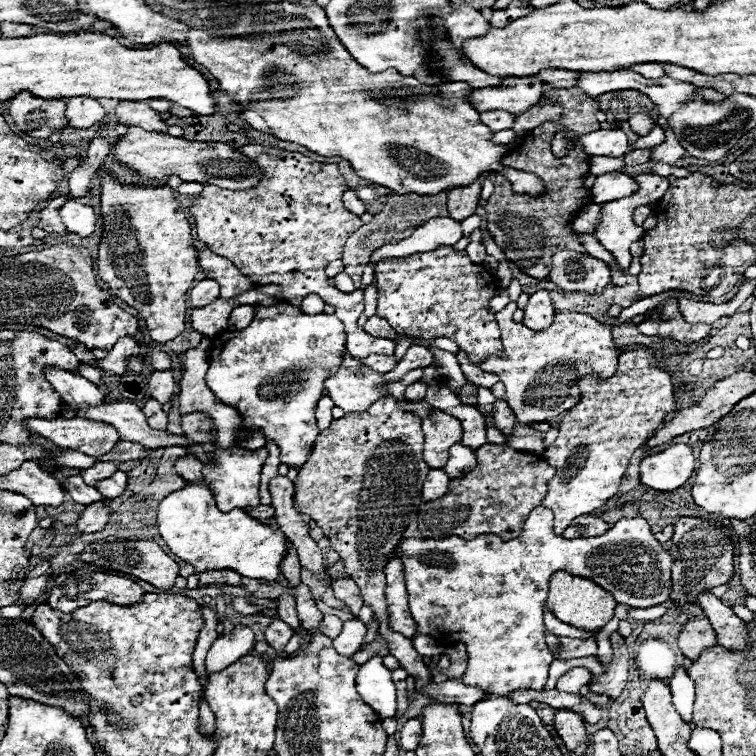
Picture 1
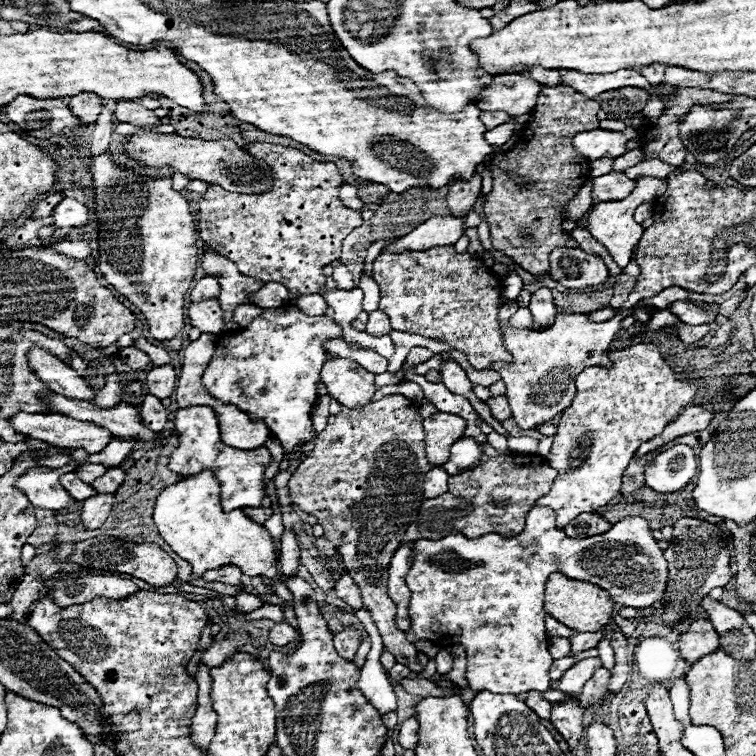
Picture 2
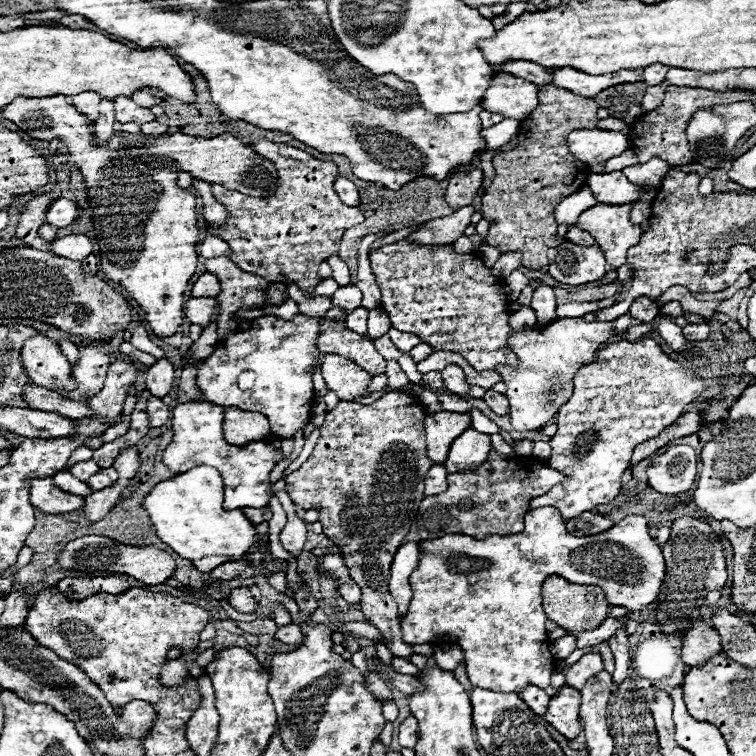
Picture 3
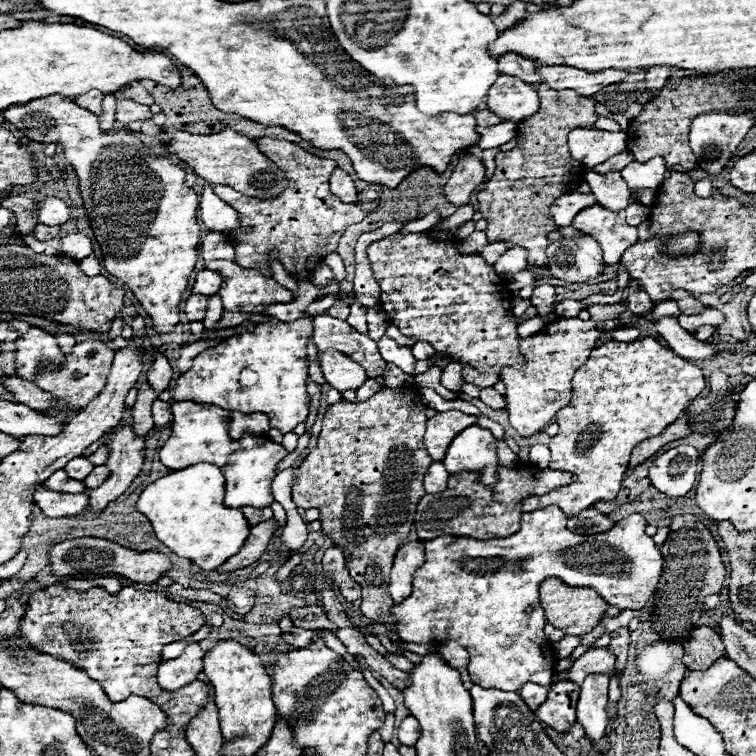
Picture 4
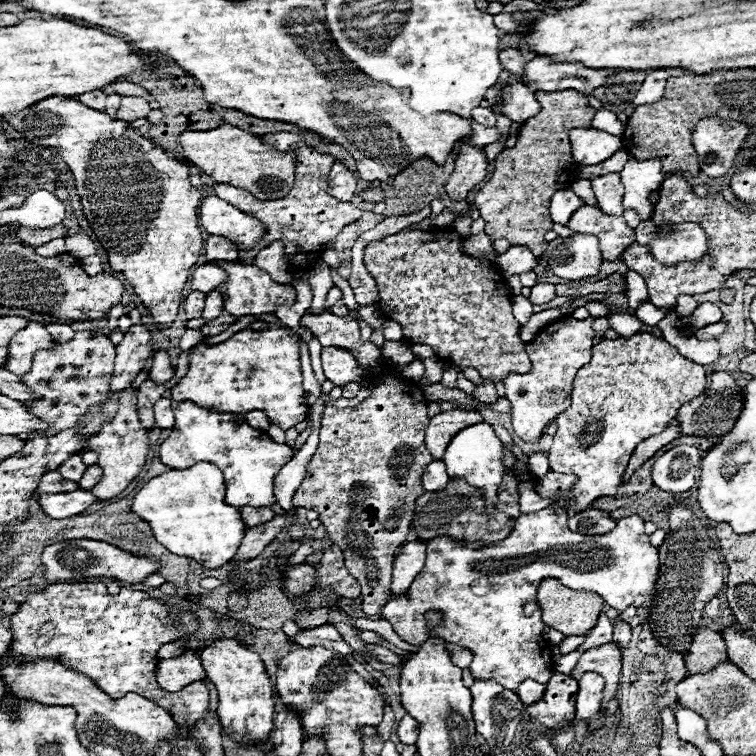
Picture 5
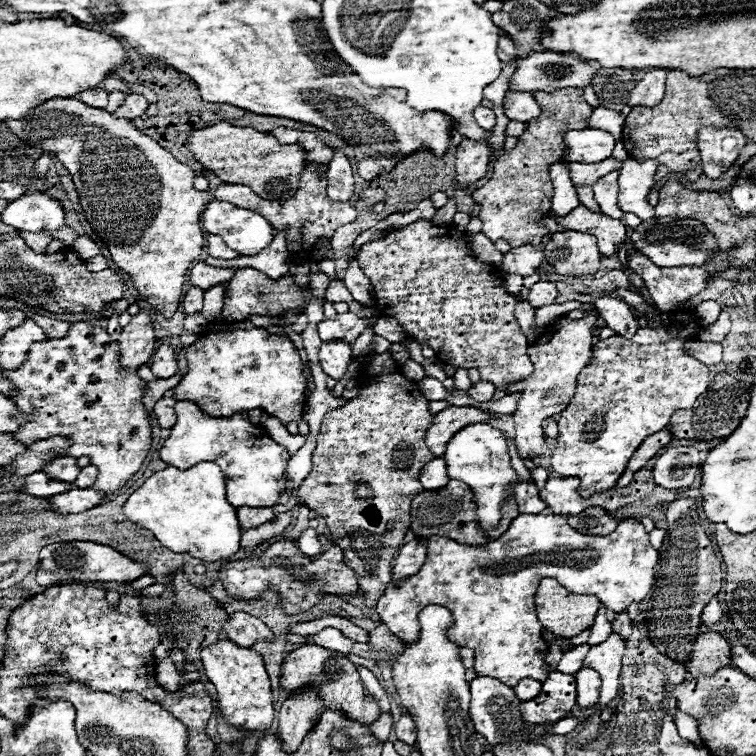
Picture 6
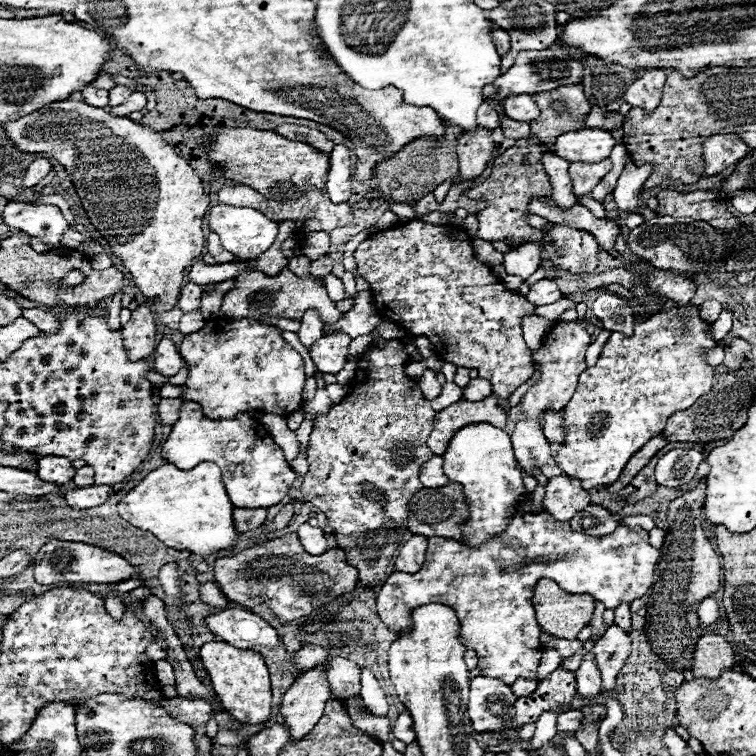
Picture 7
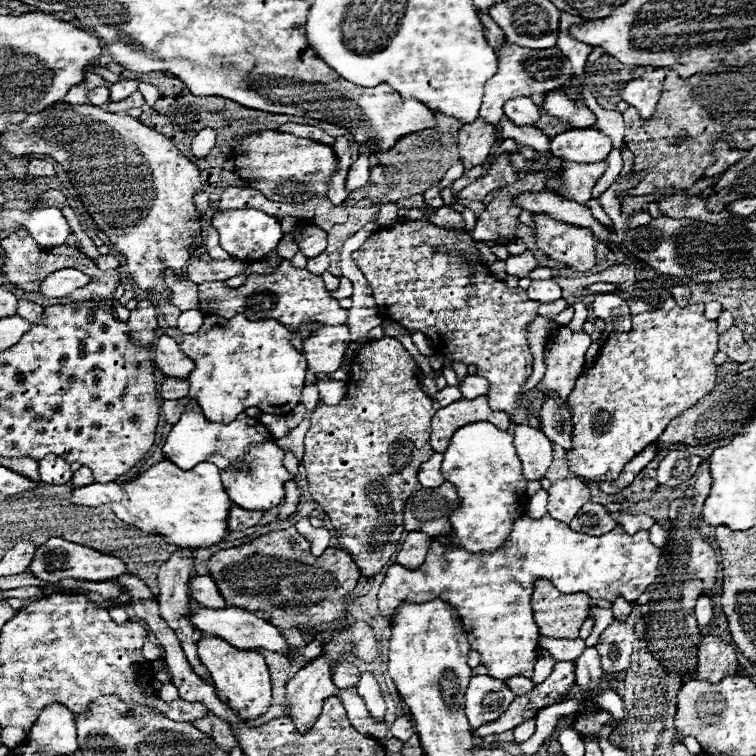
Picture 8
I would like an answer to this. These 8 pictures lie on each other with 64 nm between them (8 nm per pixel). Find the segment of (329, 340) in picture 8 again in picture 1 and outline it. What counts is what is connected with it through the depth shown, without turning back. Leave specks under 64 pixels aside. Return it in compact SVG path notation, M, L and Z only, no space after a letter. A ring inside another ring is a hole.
M346 356L346 358L342 360L342 364L338 366L338 370L336 370L332 376L326 378L324 386L326 386L328 396L334 400L334 404L336 404L338 408L342 408L344 412L364 412L364 410L370 408L370 404L374 404L374 402L380 400L382 396L392 396L392 398L396 398L396 400L402 404L402 410L414 412L414 414L418 414L418 416L424 418L424 416L432 410L432 408L428 406L428 402L408 402L408 400L404 400L404 388L406 388L408 384L414 384L416 380L420 380L420 378L422 378L422 372L424 372L424 368L414 368L414 370L410 370L402 380L390 382L390 384L382 384L382 374L378 374L378 372L366 368L358 358Z

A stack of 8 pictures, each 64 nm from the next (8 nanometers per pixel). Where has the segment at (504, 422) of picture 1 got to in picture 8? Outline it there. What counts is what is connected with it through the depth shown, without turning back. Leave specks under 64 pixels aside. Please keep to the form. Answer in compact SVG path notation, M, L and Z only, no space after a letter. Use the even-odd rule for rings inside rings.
M466 374L462 384L460 384L460 392L464 398L478 398L478 396L484 396L486 394L486 388L488 388L488 382L486 378L482 376L474 376L474 374Z

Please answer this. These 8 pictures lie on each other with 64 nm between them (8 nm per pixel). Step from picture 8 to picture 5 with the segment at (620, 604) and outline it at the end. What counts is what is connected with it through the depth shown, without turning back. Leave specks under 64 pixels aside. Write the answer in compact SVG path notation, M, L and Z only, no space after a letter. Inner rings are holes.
M618 622L614 626L614 642L624 650L630 642L630 624L628 622Z

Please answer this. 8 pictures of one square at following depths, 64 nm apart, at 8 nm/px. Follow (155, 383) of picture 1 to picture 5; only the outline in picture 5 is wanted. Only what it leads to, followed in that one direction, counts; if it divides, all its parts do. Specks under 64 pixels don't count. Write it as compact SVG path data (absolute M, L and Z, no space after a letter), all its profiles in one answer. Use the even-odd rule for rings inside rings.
M158 350L152 358L152 368L150 368L150 380L154 382L166 382L174 376L174 366L166 350Z

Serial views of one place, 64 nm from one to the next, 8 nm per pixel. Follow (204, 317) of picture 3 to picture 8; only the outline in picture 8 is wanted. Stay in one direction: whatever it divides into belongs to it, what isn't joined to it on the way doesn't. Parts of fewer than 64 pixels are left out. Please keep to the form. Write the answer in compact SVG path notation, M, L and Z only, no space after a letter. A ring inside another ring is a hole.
M166 270L164 272L164 284L170 288L170 292L172 292L170 302L176 308L180 308L182 312L198 308L198 286L194 282L190 282L186 278L180 278L174 272Z

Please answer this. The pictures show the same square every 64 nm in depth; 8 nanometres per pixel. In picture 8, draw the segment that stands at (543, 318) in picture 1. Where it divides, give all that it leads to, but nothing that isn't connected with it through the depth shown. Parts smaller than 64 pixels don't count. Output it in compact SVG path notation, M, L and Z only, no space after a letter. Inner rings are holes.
M532 280L528 288L530 300L538 300L542 304L556 302L562 298L562 288L554 280Z

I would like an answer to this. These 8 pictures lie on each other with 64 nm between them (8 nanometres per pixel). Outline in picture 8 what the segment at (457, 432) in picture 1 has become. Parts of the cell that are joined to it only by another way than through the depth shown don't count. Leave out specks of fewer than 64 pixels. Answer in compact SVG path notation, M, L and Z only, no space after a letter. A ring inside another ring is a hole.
M474 398L474 400L456 400L440 410L436 410L432 418L432 434L430 434L430 446L434 452L444 452L448 446L448 440L452 438L454 430L462 428L470 422L490 422L500 430L508 430L510 416L504 412L494 412L488 406L488 398Z

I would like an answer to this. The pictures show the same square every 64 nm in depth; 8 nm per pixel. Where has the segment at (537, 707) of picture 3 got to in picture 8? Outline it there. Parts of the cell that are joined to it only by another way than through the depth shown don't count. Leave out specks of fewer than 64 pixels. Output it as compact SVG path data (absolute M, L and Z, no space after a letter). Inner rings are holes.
M514 676L514 678L508 678L504 682L510 686L510 690L514 690L516 696L526 694L530 688L534 688L534 682L530 678L524 678L524 676Z

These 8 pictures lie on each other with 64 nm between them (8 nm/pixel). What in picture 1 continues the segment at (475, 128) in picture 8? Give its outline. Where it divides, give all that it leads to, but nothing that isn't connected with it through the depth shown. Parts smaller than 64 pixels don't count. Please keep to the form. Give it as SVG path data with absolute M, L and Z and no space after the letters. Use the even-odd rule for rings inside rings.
M482 178L474 180L470 186L452 188L448 192L448 212L454 220L464 220L474 214L482 190Z

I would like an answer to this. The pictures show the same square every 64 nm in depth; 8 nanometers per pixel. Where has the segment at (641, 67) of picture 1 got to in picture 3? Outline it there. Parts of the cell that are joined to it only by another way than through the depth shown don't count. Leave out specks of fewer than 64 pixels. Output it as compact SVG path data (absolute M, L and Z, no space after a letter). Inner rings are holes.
M654 64L654 66L650 66L650 68L644 68L644 70L642 70L644 82L646 82L648 86L658 86L658 84L664 82L668 70L670 70L670 68L666 68L666 66L662 66L662 64Z

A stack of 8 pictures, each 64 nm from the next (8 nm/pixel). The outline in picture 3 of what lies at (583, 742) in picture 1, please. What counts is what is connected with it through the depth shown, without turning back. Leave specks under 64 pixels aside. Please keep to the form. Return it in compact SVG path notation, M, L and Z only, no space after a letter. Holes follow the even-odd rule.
M560 686L548 702L544 720L552 724L568 740L572 740L580 732L578 708L580 708L580 692L572 686Z

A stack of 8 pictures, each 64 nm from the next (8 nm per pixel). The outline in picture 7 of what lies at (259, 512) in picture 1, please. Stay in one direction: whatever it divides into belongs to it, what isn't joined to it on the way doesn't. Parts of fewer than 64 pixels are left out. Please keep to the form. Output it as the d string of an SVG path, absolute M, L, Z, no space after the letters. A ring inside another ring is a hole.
M234 508L234 526L238 532L248 532L266 520L266 508Z

